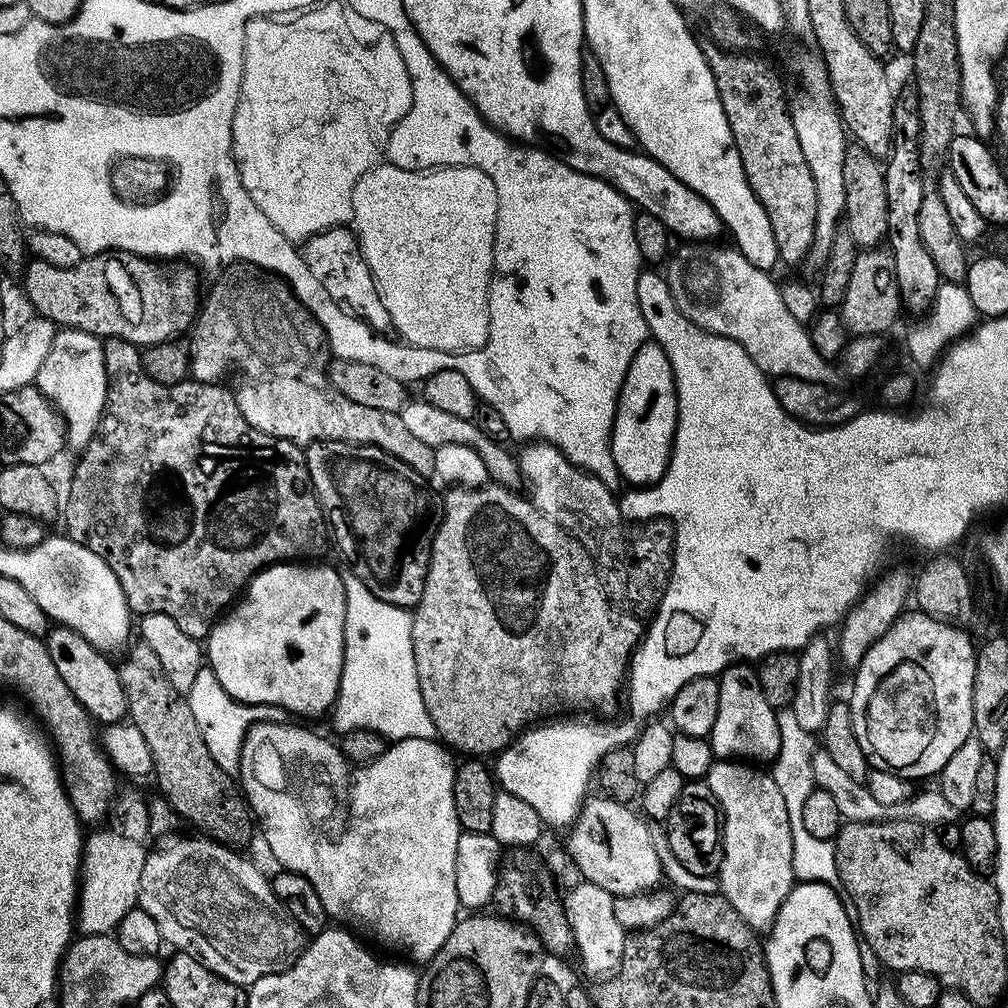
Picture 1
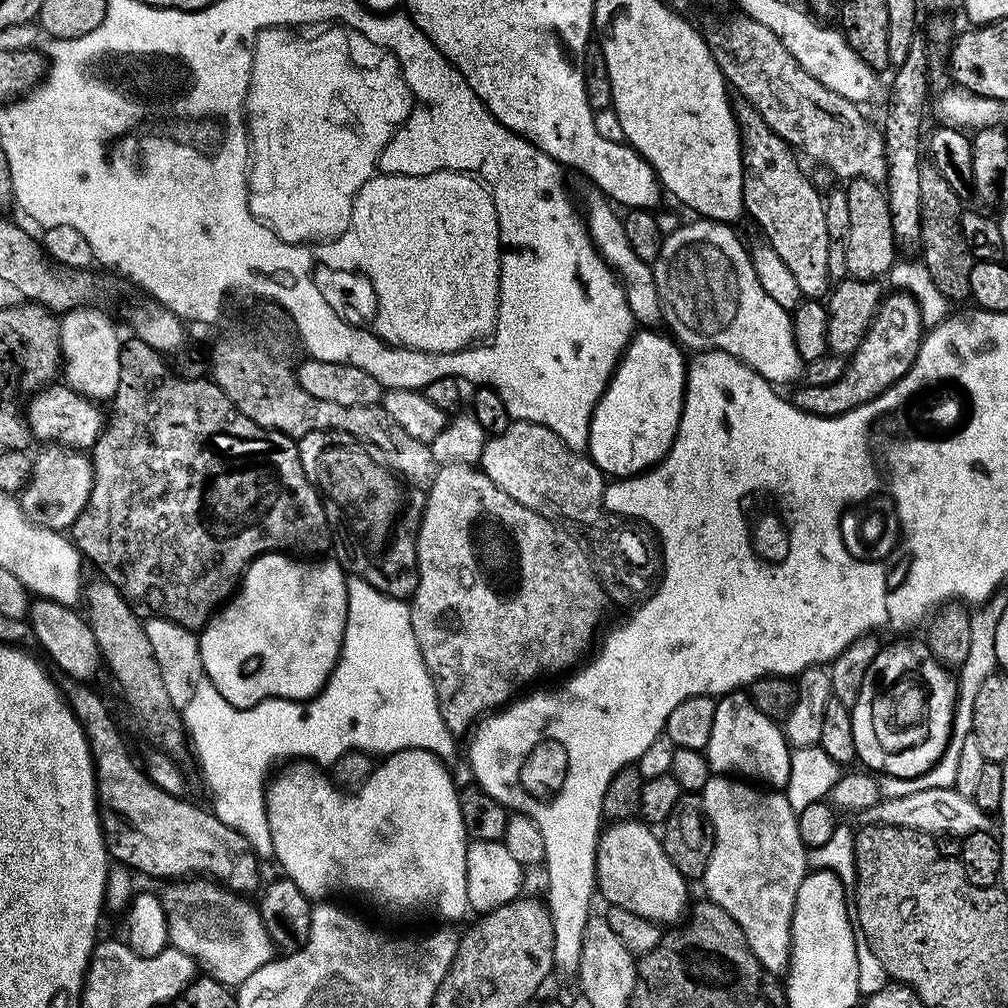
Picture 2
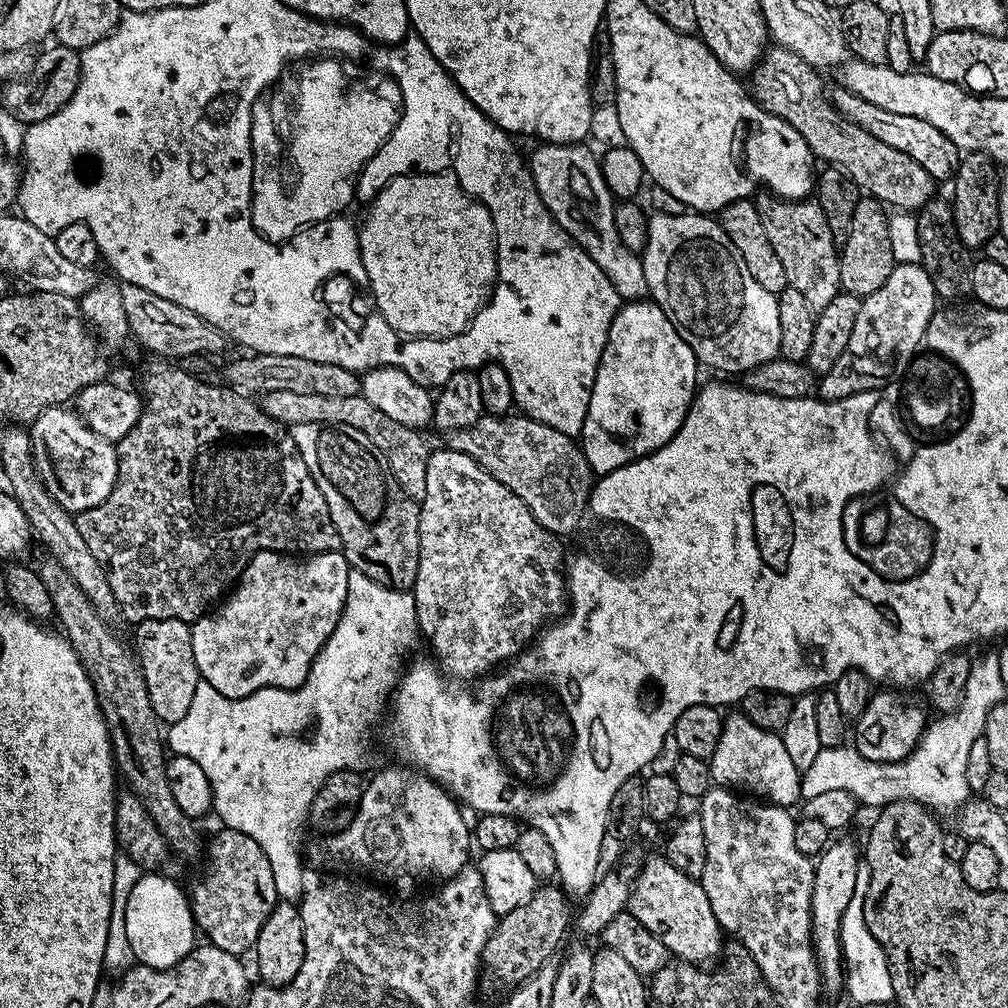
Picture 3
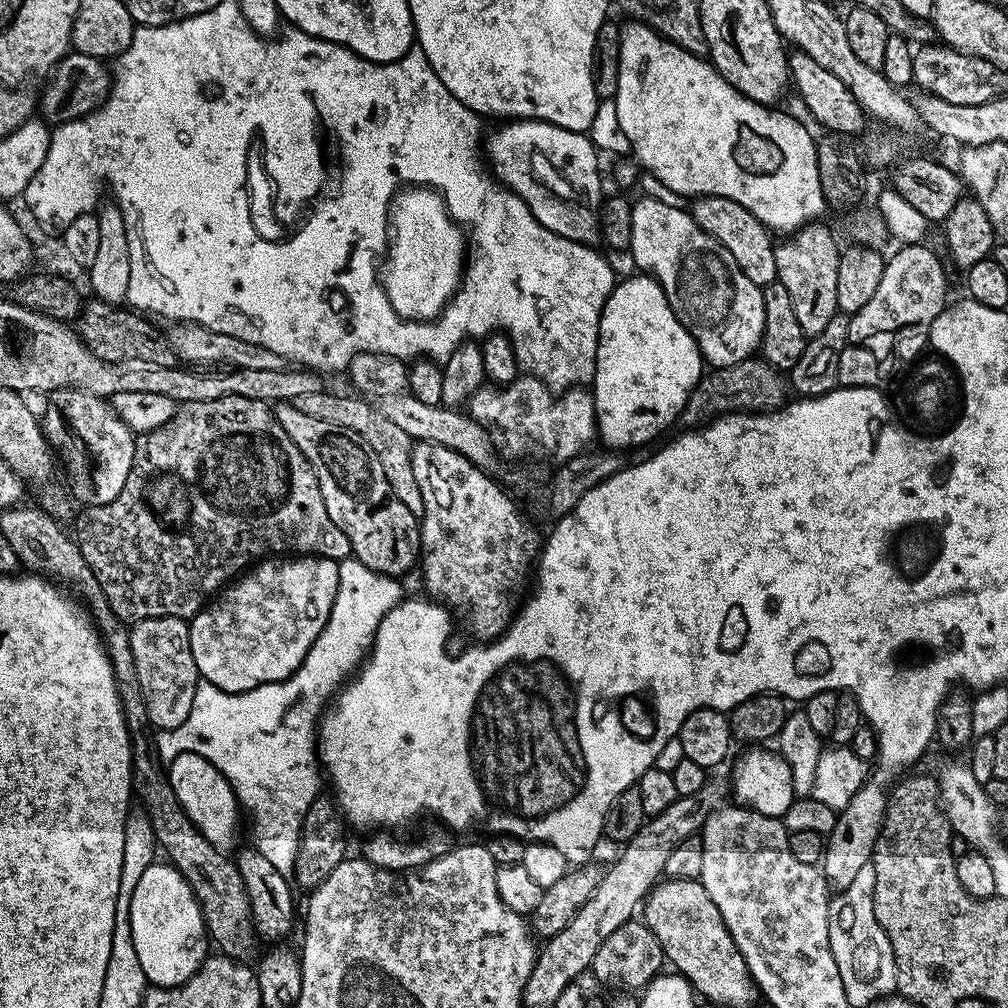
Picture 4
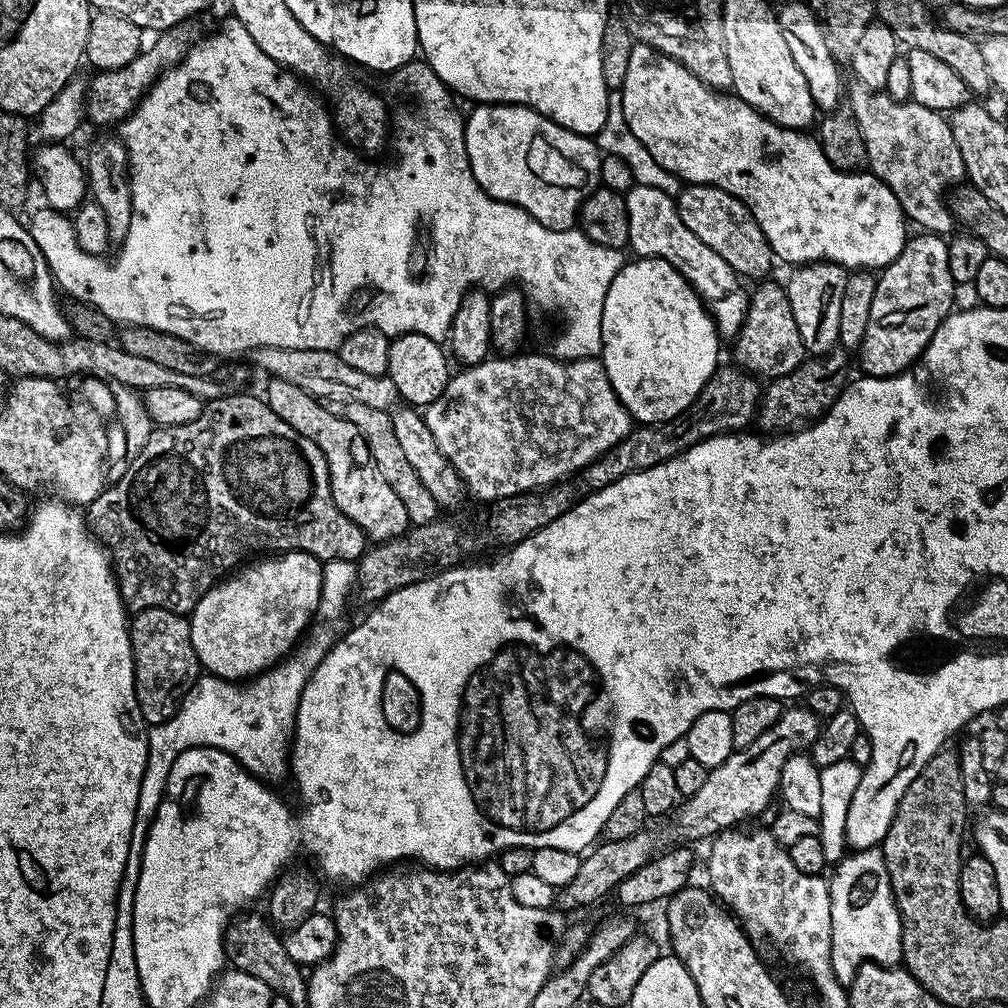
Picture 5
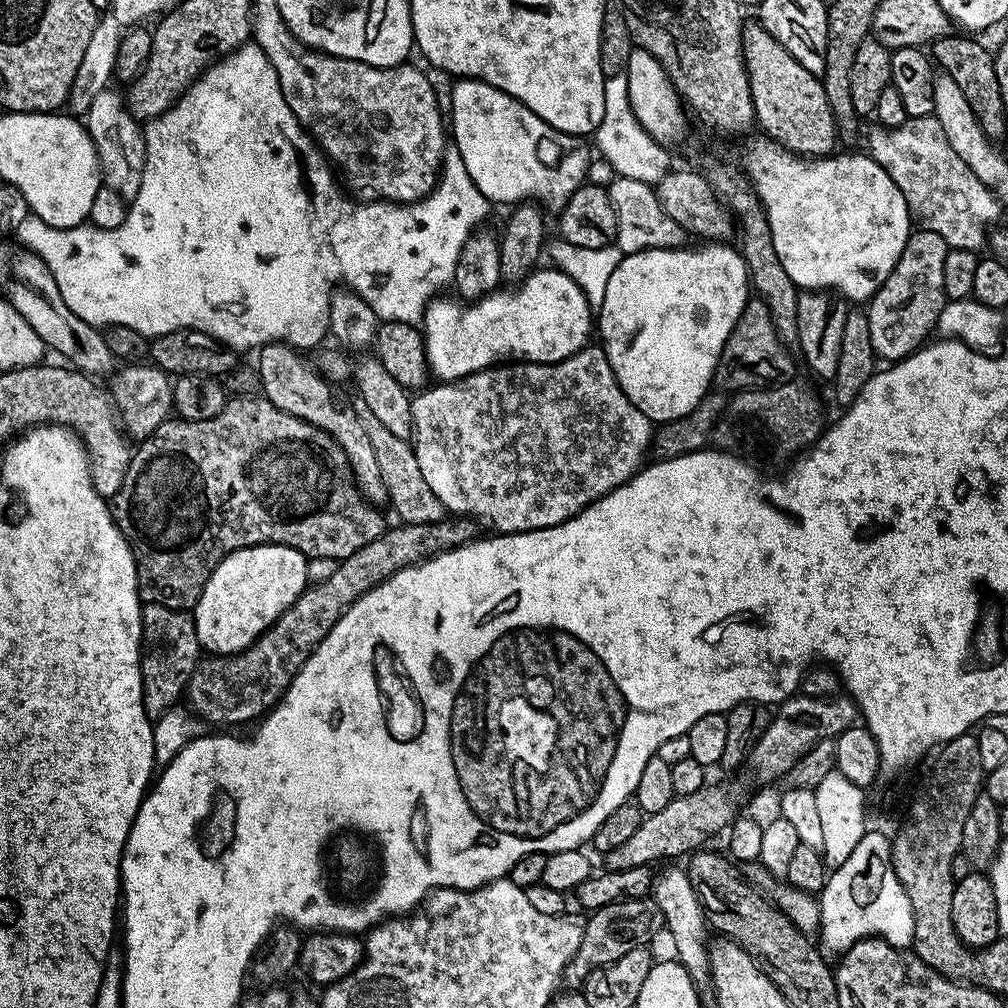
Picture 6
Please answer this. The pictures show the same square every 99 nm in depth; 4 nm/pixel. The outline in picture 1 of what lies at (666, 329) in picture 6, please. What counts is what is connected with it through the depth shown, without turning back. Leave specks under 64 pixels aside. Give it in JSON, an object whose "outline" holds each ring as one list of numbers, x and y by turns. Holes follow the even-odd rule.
{"outline":[[643,344,626,370,620,398,616,401,616,417,612,423,612,453,614,466,620,471,621,481,632,486,656,484,668,469,668,459,672,457,672,443,676,440,676,375,670,366,670,358,660,349,659,344]]}

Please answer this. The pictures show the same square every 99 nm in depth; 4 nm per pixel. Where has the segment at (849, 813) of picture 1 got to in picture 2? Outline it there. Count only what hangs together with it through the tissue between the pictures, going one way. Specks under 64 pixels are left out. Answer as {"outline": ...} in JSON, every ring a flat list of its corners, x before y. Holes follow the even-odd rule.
{"outline":[[928,787,926,790,914,791,898,798,881,799,876,806,861,813,865,825,896,825,904,829,914,829,931,836,952,833,961,838,974,832,985,832,991,829,991,817,980,810,973,797,958,794,955,787]]}

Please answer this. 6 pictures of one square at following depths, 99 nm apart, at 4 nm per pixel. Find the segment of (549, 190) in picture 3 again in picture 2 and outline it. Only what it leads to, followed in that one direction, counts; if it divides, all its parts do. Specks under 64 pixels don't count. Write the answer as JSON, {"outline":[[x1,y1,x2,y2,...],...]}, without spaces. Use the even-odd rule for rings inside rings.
{"outline":[[589,187,587,191,588,193,584,196,584,208,582,204,582,222,588,228,588,237,592,239,592,245,596,247,598,254,605,260,608,267,616,273,624,288,626,302,636,321,644,326,659,325,662,317,658,294,654,286,652,265,642,262,642,258,638,258,638,254,634,254,634,249,630,247,630,242,626,239,621,213,613,207,608,197,594,187]]}

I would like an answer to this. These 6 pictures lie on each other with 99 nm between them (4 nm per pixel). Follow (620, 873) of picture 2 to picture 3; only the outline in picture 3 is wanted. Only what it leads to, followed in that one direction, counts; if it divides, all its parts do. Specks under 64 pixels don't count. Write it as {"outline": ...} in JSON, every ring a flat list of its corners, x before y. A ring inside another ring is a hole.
{"outline":[[656,854,643,861,636,881,632,883,627,911,632,912,634,918,638,918,638,922,642,922,642,926,646,926,646,930,650,930,650,934,681,961,704,966,712,962,708,960,715,961,721,955,722,929,714,918,714,910,710,910,706,890,697,877,682,874,663,855]]}

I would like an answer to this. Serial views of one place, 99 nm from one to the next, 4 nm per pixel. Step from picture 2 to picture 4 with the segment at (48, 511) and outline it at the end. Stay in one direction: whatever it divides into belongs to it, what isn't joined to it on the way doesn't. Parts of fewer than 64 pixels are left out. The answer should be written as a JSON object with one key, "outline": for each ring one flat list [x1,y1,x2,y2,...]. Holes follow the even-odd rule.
{"outline":[[60,404,57,408,52,408,48,412,48,417,43,417,42,427,44,439,48,441,53,449,59,450,64,444,64,435,69,432,76,440,81,440,86,447,79,448,72,444,65,450,64,456,68,459,68,484,72,487,71,495,77,501,81,500,81,505,91,506,94,504,105,504,114,502,118,494,122,494,122,486,126,486,126,478,130,474,132,459,136,453,136,440,134,434,126,425,121,424,119,419,114,418,111,411,105,412,72,412,68,416,68,428,64,425,64,415,68,408],[92,456,96,459,96,468,88,468]]}

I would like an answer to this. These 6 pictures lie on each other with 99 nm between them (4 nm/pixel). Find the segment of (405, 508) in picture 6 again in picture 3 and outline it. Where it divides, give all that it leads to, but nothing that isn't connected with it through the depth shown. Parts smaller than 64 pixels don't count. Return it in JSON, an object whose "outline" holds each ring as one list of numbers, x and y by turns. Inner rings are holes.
{"outline":[[290,390,266,392,262,396,262,407,271,420,285,426,318,422,322,426,341,424,347,428,362,430,362,434,366,434,366,438,370,438,370,442,374,442,374,446,382,450,394,478,400,483,405,494,417,502,424,499,430,447,428,448,427,442,420,437,423,435,415,428,402,426,402,422,386,418,386,414,382,414,382,410,377,410,375,406,370,406,370,402,366,402,362,394,354,398,318,398,318,394,290,394]]}

